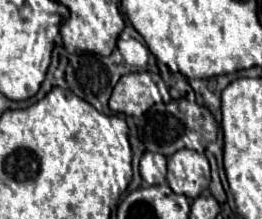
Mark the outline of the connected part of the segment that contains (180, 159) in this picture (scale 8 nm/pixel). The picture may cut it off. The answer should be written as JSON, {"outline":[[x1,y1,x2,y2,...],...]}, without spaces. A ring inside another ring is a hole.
{"outline":[[180,149,168,159,168,185,174,193,196,199,210,185,210,165,204,153]]}

